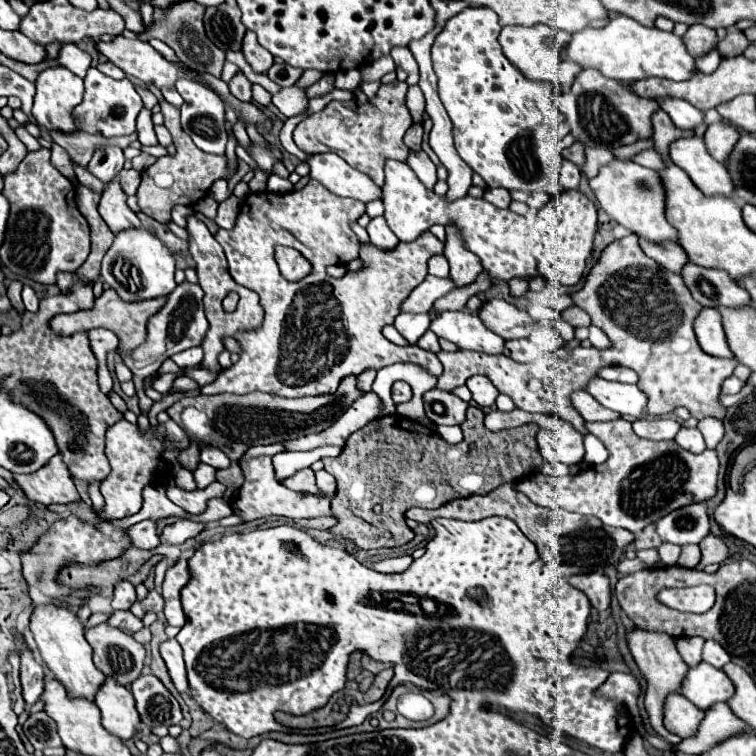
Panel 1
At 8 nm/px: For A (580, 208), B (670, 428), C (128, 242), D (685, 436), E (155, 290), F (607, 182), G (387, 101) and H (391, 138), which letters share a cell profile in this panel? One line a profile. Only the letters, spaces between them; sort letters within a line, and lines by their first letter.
A
B
C E
D
F
G H

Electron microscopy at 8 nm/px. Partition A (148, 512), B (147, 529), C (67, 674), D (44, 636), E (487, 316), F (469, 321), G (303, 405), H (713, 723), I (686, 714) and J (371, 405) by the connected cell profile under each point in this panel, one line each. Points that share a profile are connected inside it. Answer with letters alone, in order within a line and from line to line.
A
B
C D
E
F
G
H
I
J

